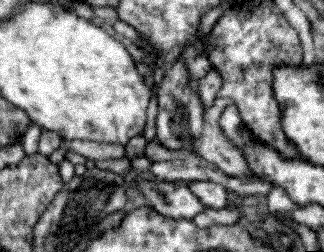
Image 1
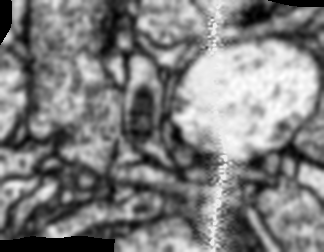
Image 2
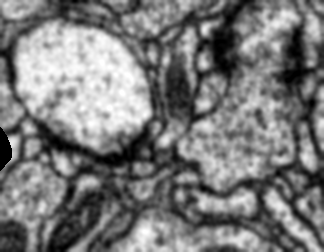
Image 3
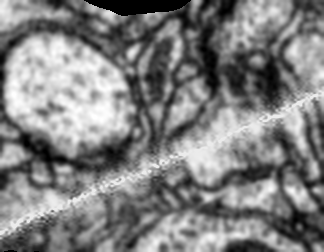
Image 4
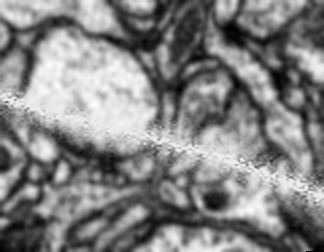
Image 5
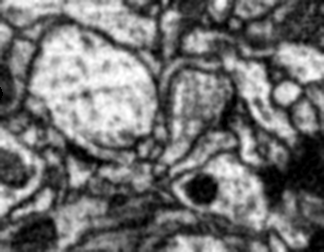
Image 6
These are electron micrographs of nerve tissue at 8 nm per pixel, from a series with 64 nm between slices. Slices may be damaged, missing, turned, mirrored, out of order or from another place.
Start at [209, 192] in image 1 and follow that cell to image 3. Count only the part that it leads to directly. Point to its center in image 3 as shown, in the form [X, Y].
[187, 178]

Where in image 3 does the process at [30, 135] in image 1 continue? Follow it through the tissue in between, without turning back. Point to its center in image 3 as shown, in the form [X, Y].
[33, 146]

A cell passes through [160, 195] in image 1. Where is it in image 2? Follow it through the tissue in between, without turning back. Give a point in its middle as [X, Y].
[142, 207]

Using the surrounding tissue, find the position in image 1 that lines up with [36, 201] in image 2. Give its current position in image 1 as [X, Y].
[291, 224]

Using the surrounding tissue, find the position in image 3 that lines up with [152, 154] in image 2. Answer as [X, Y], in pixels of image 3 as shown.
[168, 147]

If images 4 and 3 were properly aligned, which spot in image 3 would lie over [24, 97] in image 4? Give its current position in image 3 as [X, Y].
[45, 90]

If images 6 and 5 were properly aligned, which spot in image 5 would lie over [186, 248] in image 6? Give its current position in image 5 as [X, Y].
[180, 241]

